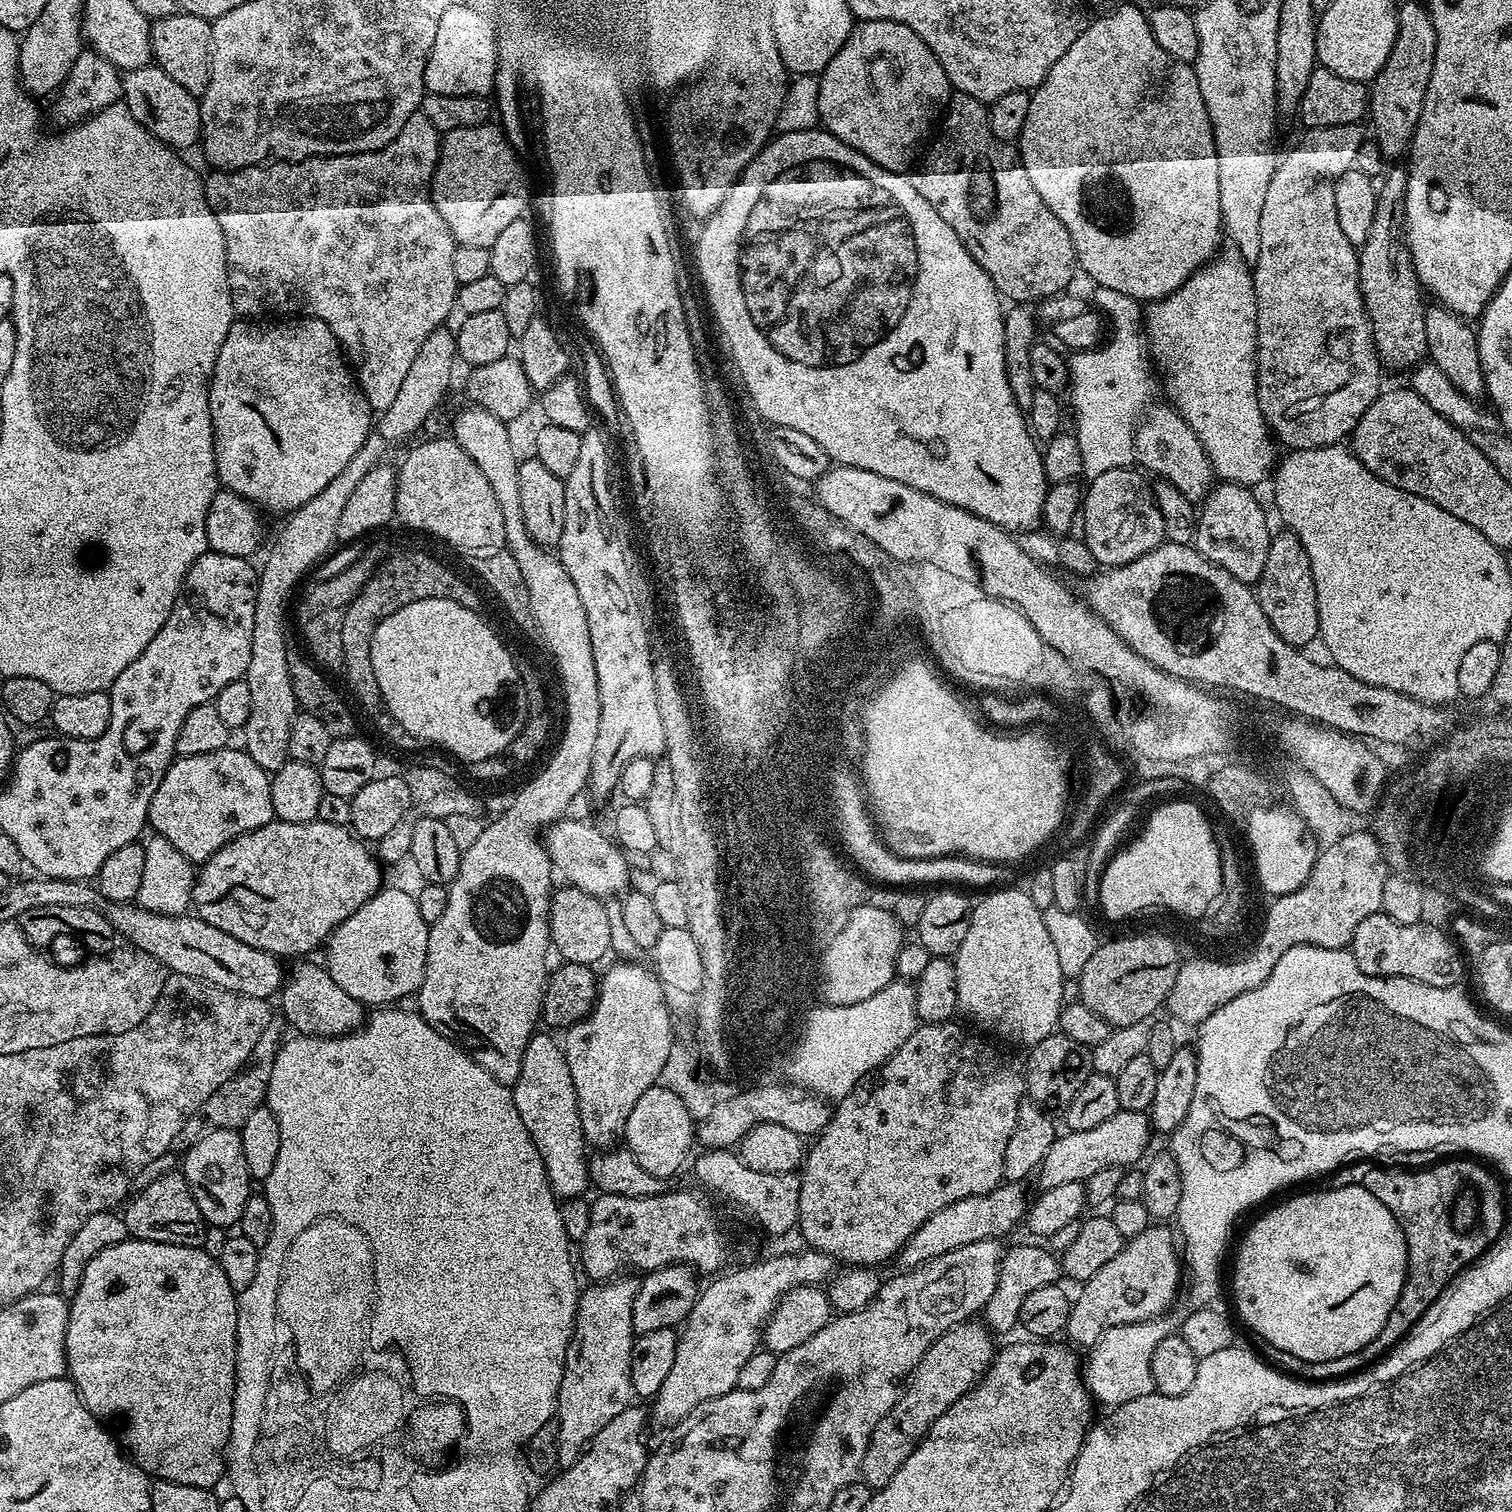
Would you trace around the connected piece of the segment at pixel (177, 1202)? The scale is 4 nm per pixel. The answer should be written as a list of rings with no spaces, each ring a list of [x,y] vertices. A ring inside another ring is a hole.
[[[175,1170],[153,1182],[146,1190],[135,1193],[127,1201],[122,1215],[128,1227],[129,1237],[163,1244],[177,1244],[199,1248],[204,1243],[206,1225],[198,1202],[186,1182],[183,1171]]]

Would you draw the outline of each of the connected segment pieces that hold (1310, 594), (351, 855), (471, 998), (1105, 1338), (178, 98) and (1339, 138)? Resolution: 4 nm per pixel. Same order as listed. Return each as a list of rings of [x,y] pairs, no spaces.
[[[1287,530],[1277,531],[1270,542],[1270,550],[1266,554],[1266,566],[1262,566],[1260,579],[1254,585],[1254,595],[1262,606],[1264,617],[1270,622],[1270,626],[1281,638],[1293,646],[1304,646],[1314,641],[1320,634],[1320,623],[1318,622],[1318,598],[1314,586],[1314,574],[1310,570],[1310,558],[1306,558],[1306,550],[1302,550],[1302,542],[1294,533]]]
[[[273,818],[266,826],[262,826],[253,832],[242,834],[234,838],[222,850],[218,850],[208,860],[205,860],[199,869],[196,877],[196,884],[192,888],[192,904],[195,915],[202,917],[210,926],[218,926],[218,930],[226,930],[226,934],[234,934],[238,942],[246,942],[246,946],[254,946],[263,952],[269,952],[281,958],[296,956],[292,958],[304,958],[316,947],[323,945],[328,937],[332,935],[334,929],[339,928],[342,921],[350,918],[356,910],[364,903],[372,899],[375,892],[380,891],[382,881],[380,881],[380,868],[382,864],[375,855],[368,853],[369,845],[361,840],[359,836],[353,834],[348,828],[342,826],[330,826],[330,822],[322,822],[319,818],[306,822],[305,824],[295,824]]]
[[[468,406],[472,408],[464,408],[452,420],[452,432],[450,432],[451,439],[455,440],[458,446],[462,446],[462,450],[466,450],[466,454],[470,454],[470,458],[474,462],[474,466],[478,466],[478,470],[482,470],[482,474],[486,474],[486,482],[490,482],[490,490],[494,490],[494,498],[498,498],[498,506],[502,506],[502,522],[506,525],[506,534],[504,535],[504,544],[506,550],[514,558],[514,562],[518,562],[518,570],[522,570],[522,578],[526,582],[526,590],[530,594],[530,606],[532,607],[532,620],[536,624],[536,629],[539,630],[542,637],[543,647],[546,649],[551,663],[555,664],[557,674],[560,676],[561,685],[564,688],[565,700],[565,718],[563,725],[566,728],[566,735],[558,742],[553,756],[549,758],[548,765],[517,794],[512,800],[512,805],[497,818],[493,824],[490,822],[484,824],[482,834],[478,834],[478,838],[474,841],[474,846],[463,849],[460,857],[460,870],[456,875],[455,880],[447,885],[448,901],[446,902],[446,911],[442,913],[442,918],[438,918],[438,922],[430,925],[428,930],[428,945],[426,946],[426,966],[424,967],[424,981],[418,993],[420,1005],[418,1011],[424,1020],[430,1025],[434,1026],[439,1032],[453,1040],[454,1043],[460,1045],[465,1052],[471,1054],[474,1062],[478,1062],[478,1066],[482,1066],[482,1070],[486,1070],[490,1074],[494,1074],[494,1078],[498,1078],[498,1082],[506,1085],[513,1085],[518,1078],[518,1074],[522,1070],[522,1062],[524,1061],[524,1051],[530,1042],[530,1038],[537,1031],[538,1025],[542,1020],[542,1009],[544,1006],[544,985],[547,984],[550,975],[550,963],[548,964],[548,952],[550,953],[551,930],[549,928],[549,908],[552,902],[554,893],[554,885],[552,886],[552,876],[554,877],[554,869],[552,867],[552,860],[548,857],[548,850],[543,839],[536,837],[536,827],[539,824],[543,826],[551,826],[565,815],[564,812],[572,804],[572,799],[579,794],[580,791],[585,791],[588,788],[588,775],[590,774],[590,766],[594,758],[594,742],[598,739],[598,714],[600,713],[600,690],[598,688],[598,670],[594,664],[594,650],[590,642],[590,622],[586,622],[586,609],[582,606],[582,598],[578,598],[578,590],[574,586],[574,582],[570,579],[570,574],[566,574],[566,566],[562,566],[559,555],[555,551],[542,547],[538,542],[534,542],[534,538],[530,538],[530,530],[526,530],[526,518],[522,518],[522,494],[518,487],[518,470],[520,469],[520,460],[518,459],[518,451],[511,445],[510,434],[508,433],[508,425],[505,421],[499,420],[494,414],[490,414],[490,410],[481,408],[479,406]]]
[[[1168,1318],[1149,1320],[1146,1324],[1127,1324],[1114,1326],[1100,1335],[1100,1340],[1092,1345],[1082,1368],[1084,1383],[1092,1393],[1097,1405],[1115,1406],[1134,1402],[1134,1398],[1151,1396],[1156,1392],[1154,1378],[1150,1374],[1150,1358],[1154,1358],[1154,1349],[1158,1342],[1173,1331]]]
[[[149,66],[123,73],[122,103],[151,136],[156,136],[173,150],[188,148],[200,140],[199,99],[178,86],[178,82],[160,68]]]
[[[1347,124],[1346,126],[1326,126],[1325,128],[1310,128],[1303,134],[1304,141],[1297,148],[1289,150],[1285,156],[1279,157],[1274,174],[1270,178],[1270,187],[1266,189],[1266,203],[1262,205],[1262,246],[1258,253],[1258,258],[1255,264],[1251,267],[1252,281],[1254,282],[1254,294],[1256,295],[1256,305],[1258,306],[1258,318],[1256,319],[1256,389],[1258,390],[1258,406],[1262,410],[1264,420],[1268,424],[1268,430],[1273,437],[1281,445],[1285,444],[1285,449],[1288,450],[1314,450],[1315,448],[1331,448],[1339,445],[1343,438],[1351,437],[1352,431],[1356,428],[1356,423],[1362,418],[1362,414],[1366,414],[1366,410],[1370,410],[1370,402],[1374,402],[1380,397],[1382,385],[1380,385],[1380,372],[1382,373],[1382,365],[1376,354],[1376,347],[1372,341],[1372,327],[1368,321],[1368,315],[1364,309],[1364,299],[1360,293],[1360,275],[1358,274],[1358,262],[1360,261],[1358,250],[1353,244],[1347,240],[1346,234],[1342,234],[1342,226],[1338,223],[1338,210],[1334,206],[1334,186],[1338,182],[1338,178],[1342,178],[1342,174],[1346,174],[1346,170],[1350,170],[1356,163],[1356,155],[1358,150],[1364,145],[1366,132],[1363,132],[1363,127],[1360,124]]]

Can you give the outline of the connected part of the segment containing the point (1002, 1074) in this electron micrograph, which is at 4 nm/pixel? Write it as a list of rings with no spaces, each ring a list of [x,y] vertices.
[[[945,1022],[942,1024],[925,1024],[921,1023],[918,1027],[912,1031],[910,1038],[906,1038],[906,1042],[902,1042],[902,1046],[898,1046],[898,1050],[894,1050],[894,1054],[885,1064],[880,1065],[878,1069],[878,1075],[875,1077],[876,1085],[871,1084],[871,1079],[865,1078],[860,1083],[854,1086],[854,1090],[850,1090],[850,1094],[846,1094],[841,1098],[840,1101],[835,1105],[832,1120],[824,1128],[823,1132],[819,1136],[815,1137],[811,1141],[810,1147],[807,1149],[804,1163],[802,1165],[802,1171],[799,1173],[800,1177],[800,1197],[798,1198],[798,1214],[800,1219],[798,1221],[798,1232],[804,1235],[804,1240],[809,1249],[825,1252],[827,1256],[832,1257],[833,1261],[840,1262],[845,1260],[843,1263],[848,1266],[880,1266],[883,1260],[888,1260],[899,1253],[902,1245],[908,1241],[910,1234],[914,1234],[914,1230],[918,1230],[918,1226],[922,1226],[922,1222],[926,1222],[926,1218],[930,1218],[930,1214],[938,1214],[938,1210],[942,1210],[942,1206],[950,1206],[950,1202],[958,1202],[962,1198],[970,1198],[971,1196],[977,1196],[978,1194],[986,1194],[990,1190],[995,1188],[1002,1183],[1004,1180],[1004,1163],[1006,1162],[1006,1145],[1010,1142],[1010,1134],[1014,1134],[1014,1122],[1018,1118],[1018,1106],[1023,1100],[1026,1099],[1026,1089],[1024,1087],[1024,1068],[1016,1060],[1011,1060],[1006,1053],[1000,1048],[995,1048],[991,1044],[991,1039],[985,1038],[983,1035],[977,1034],[975,1031],[967,1032],[962,1025],[956,1024],[957,1022]]]

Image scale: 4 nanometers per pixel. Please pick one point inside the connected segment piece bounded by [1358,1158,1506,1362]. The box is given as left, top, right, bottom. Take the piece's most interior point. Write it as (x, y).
(1437, 1250)

